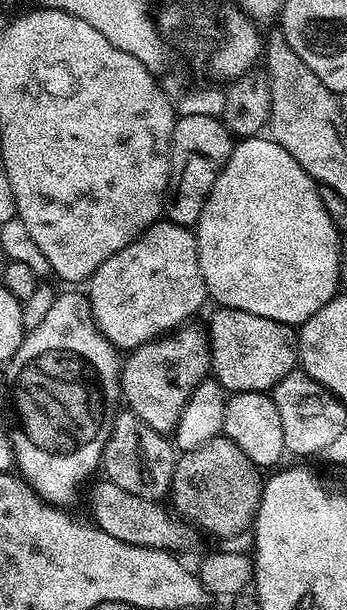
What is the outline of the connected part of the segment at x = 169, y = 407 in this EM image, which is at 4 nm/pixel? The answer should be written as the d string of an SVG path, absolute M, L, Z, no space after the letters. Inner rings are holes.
M181 327L175 334L131 349L122 360L120 390L123 403L156 432L175 433L178 418L190 394L194 394L194 386L209 379L212 370L212 352L207 339L195 340L190 329Z

